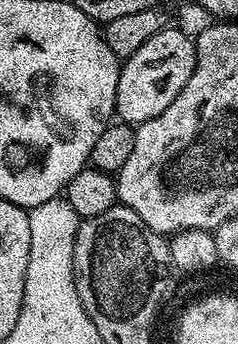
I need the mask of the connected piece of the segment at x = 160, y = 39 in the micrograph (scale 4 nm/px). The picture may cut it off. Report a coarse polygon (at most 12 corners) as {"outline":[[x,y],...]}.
{"outline":[[153,33],[117,77],[116,116],[165,113],[193,77],[195,40]]}

